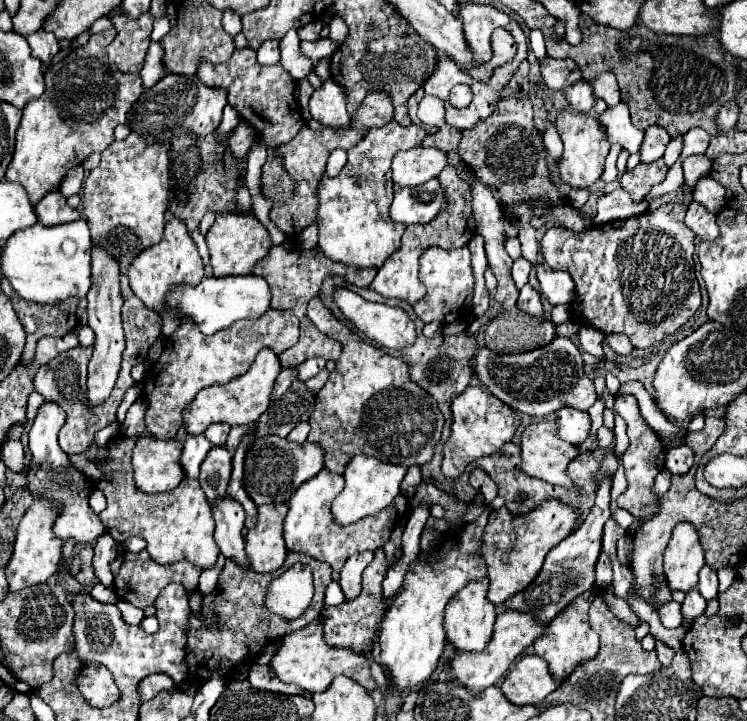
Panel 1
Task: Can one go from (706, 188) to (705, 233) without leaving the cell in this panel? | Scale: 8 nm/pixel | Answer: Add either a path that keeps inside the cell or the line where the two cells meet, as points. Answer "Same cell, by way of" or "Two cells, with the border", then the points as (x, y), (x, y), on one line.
Two cells, with the border (690, 202), (697, 202), (698, 204), (704, 206), (704, 208), (706, 208), (708, 212), (717, 215)

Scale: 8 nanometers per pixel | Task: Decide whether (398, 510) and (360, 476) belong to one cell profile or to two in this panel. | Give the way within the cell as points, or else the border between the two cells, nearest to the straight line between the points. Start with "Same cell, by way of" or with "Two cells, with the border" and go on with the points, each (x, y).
Two cells, with the border (343, 475), (343, 490), (331, 503), (332, 518), (339, 525), (353, 524), (365, 517), (376, 515), (392, 504), (394, 499), (401, 494)

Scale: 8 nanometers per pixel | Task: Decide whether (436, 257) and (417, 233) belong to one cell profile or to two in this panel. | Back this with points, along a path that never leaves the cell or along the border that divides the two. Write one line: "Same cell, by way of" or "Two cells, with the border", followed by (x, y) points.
Two cells, with the border (413, 305), (418, 300), (421, 300), (427, 292), (426, 287), (419, 279), (419, 259), (424, 250), (431, 247), (455, 250), (467, 246)

